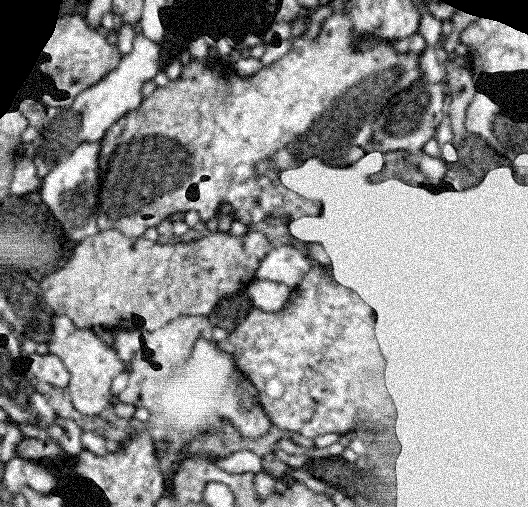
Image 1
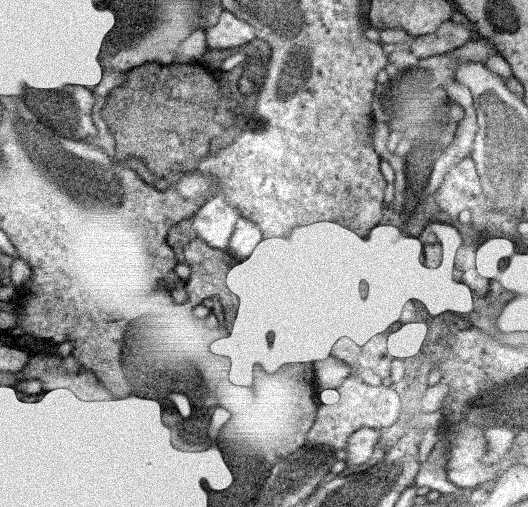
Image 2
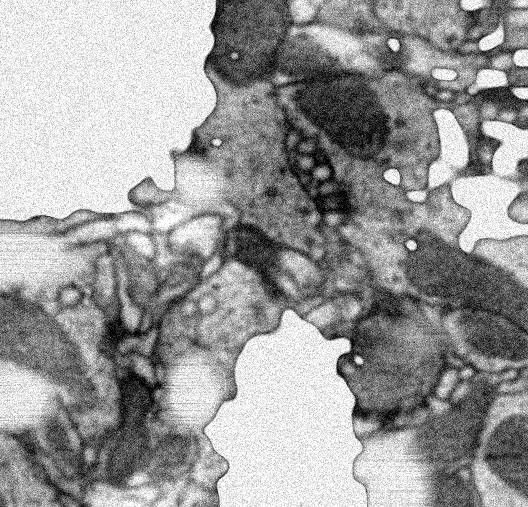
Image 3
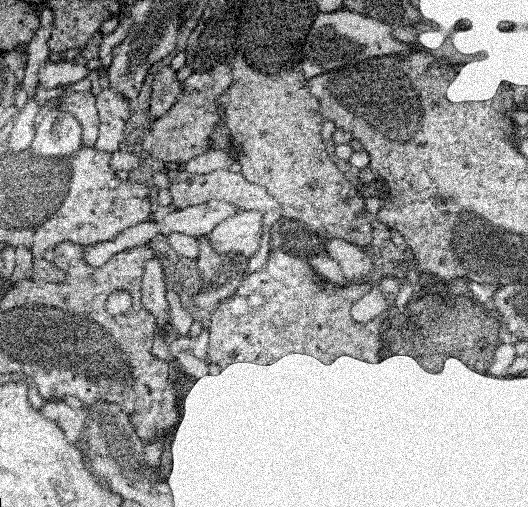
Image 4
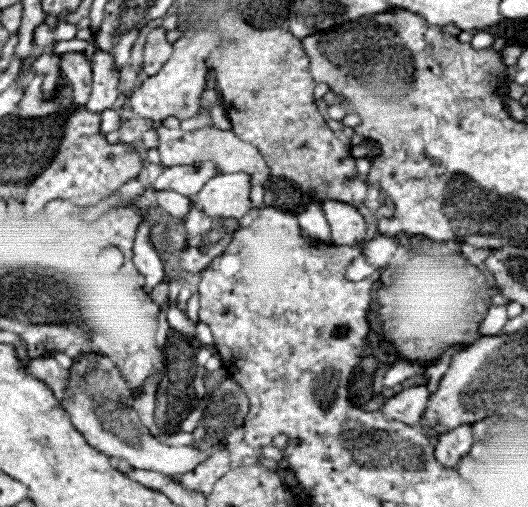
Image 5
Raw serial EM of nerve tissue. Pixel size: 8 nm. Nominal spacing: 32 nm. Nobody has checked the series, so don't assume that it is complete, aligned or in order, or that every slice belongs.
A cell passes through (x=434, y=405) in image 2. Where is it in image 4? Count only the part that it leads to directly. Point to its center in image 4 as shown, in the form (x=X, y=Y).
(x=125, y=161)

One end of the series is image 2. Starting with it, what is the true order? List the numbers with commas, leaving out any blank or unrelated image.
2, 1, 5, 4, 3

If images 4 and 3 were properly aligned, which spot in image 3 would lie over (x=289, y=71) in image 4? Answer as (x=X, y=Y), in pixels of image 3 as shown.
(x=257, y=78)

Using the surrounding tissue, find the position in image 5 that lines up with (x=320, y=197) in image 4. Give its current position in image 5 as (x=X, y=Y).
(x=312, y=157)

